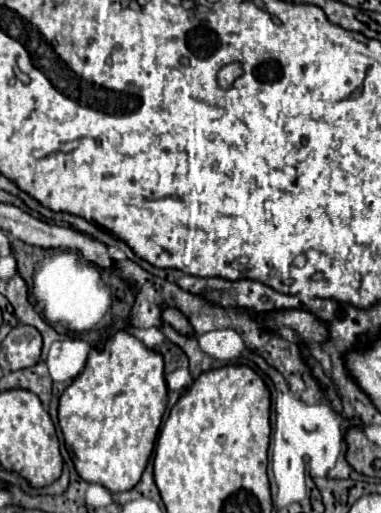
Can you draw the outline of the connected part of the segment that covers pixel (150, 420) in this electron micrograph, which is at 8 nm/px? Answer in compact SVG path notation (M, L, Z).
M118 330L102 348L88 352L86 368L60 396L58 422L64 442L74 452L80 478L102 484L110 492L124 492L138 484L166 410L168 388L164 358L146 348L136 336Z

